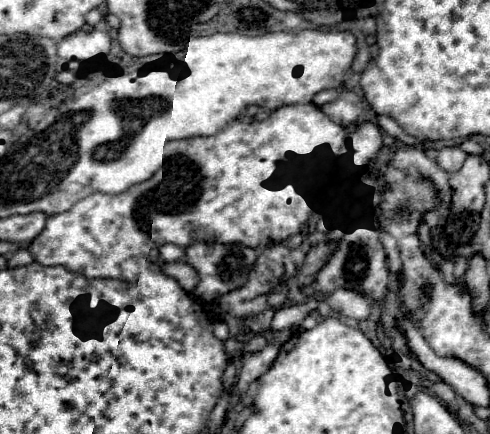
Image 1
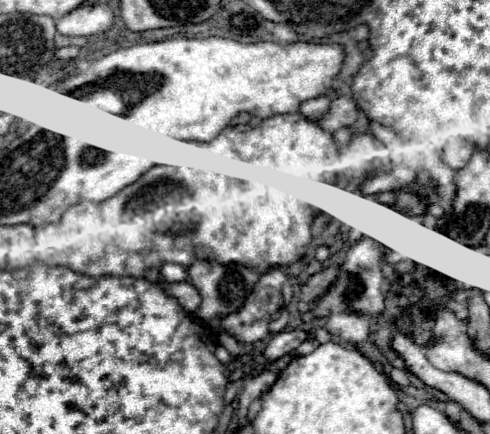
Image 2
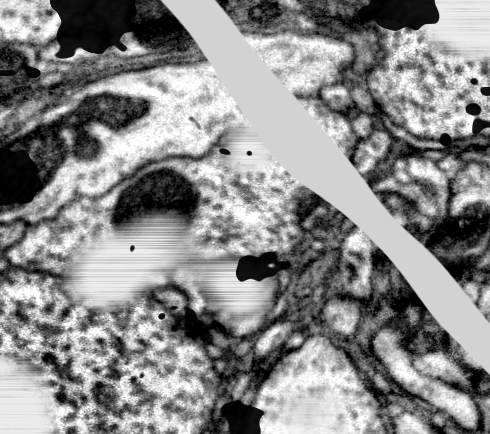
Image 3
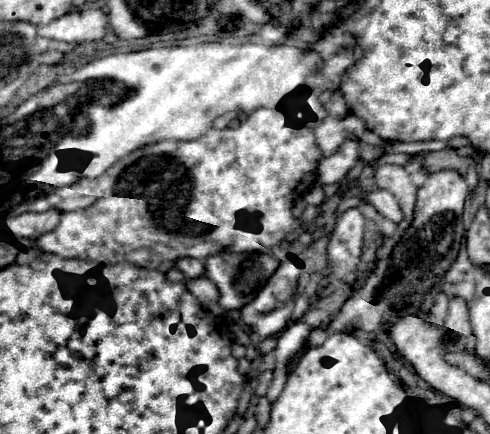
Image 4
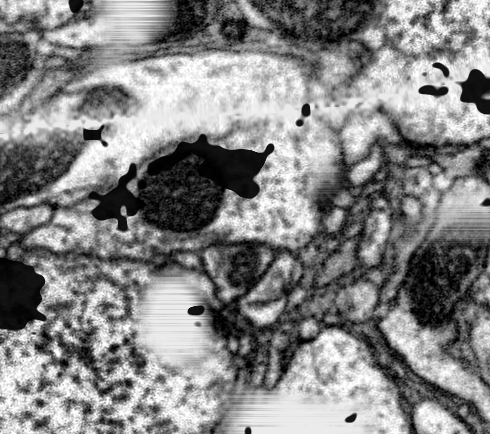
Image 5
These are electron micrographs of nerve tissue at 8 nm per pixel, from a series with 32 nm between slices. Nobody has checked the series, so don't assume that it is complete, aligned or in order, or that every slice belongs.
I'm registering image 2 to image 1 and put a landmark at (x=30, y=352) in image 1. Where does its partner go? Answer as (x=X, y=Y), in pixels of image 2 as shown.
(x=34, y=354)

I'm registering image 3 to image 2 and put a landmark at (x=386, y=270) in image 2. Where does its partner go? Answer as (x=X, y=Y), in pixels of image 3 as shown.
(x=377, y=263)

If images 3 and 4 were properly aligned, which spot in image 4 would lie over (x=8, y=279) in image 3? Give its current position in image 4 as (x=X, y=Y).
(x=44, y=267)

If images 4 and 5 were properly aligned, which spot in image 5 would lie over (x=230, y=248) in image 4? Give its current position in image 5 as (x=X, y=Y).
(x=224, y=241)

